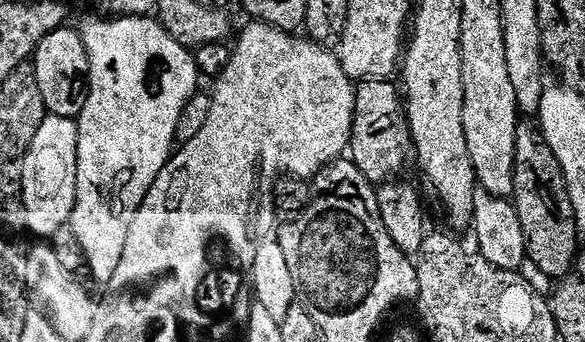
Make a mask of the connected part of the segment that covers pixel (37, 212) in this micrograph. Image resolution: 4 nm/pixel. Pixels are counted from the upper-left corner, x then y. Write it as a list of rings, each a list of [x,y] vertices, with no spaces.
[[[47,116],[37,127],[37,135],[33,135],[33,143],[25,155],[23,168],[23,212],[28,230],[36,233],[36,238],[51,239],[62,225],[70,222],[77,199],[77,143],[79,142],[79,123],[74,117]]]

